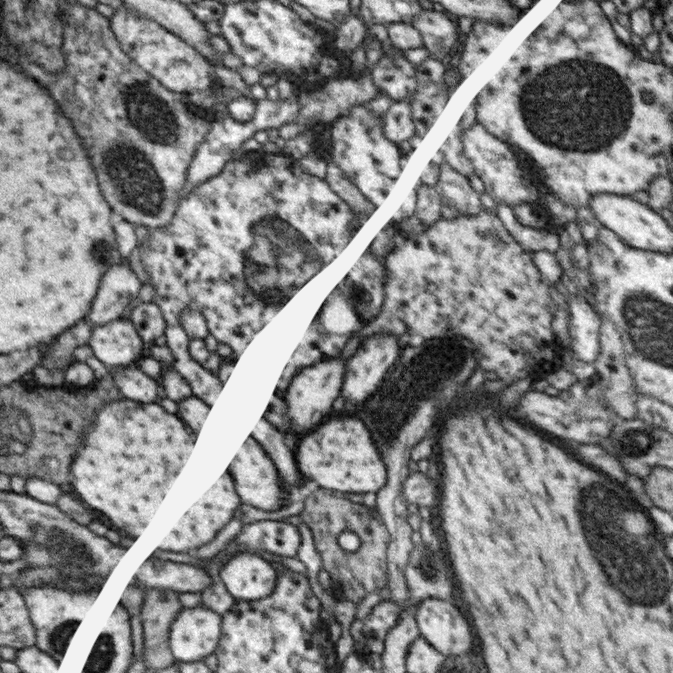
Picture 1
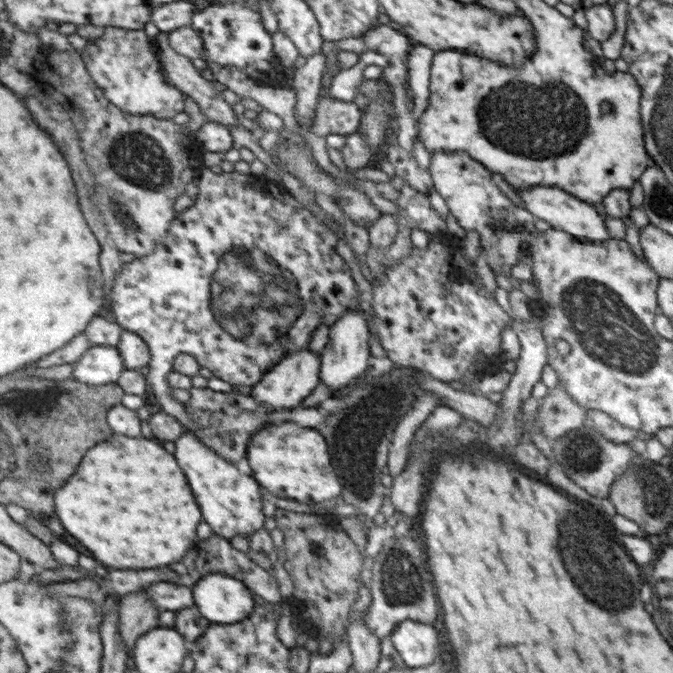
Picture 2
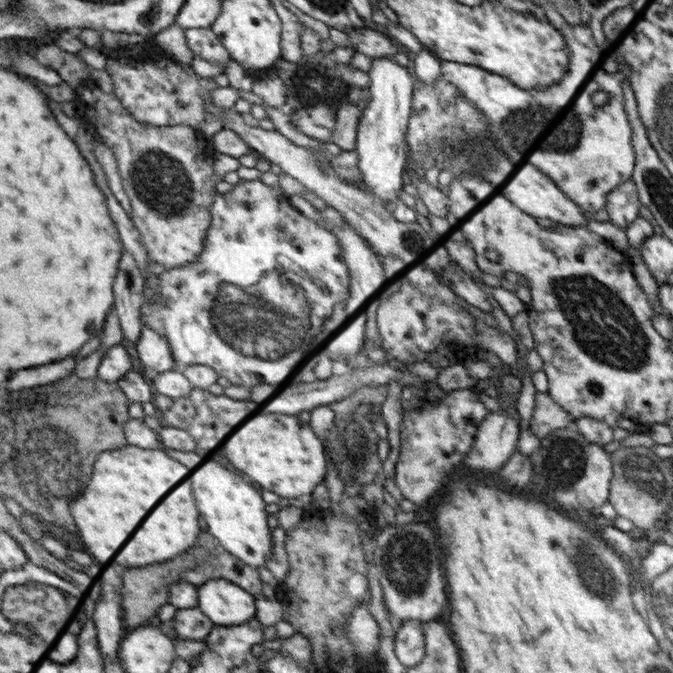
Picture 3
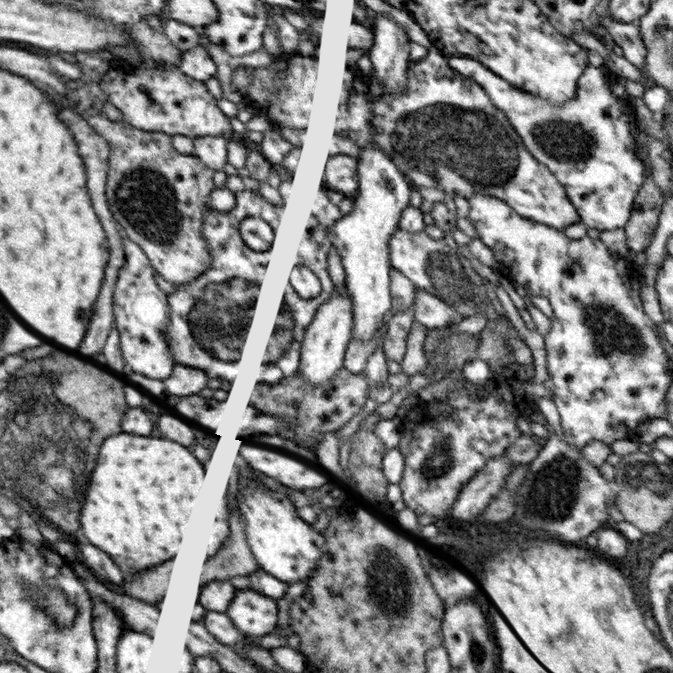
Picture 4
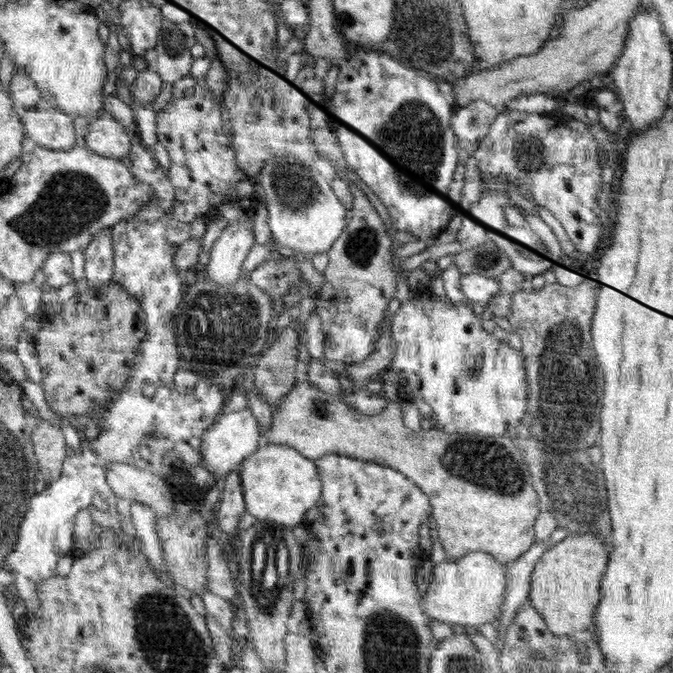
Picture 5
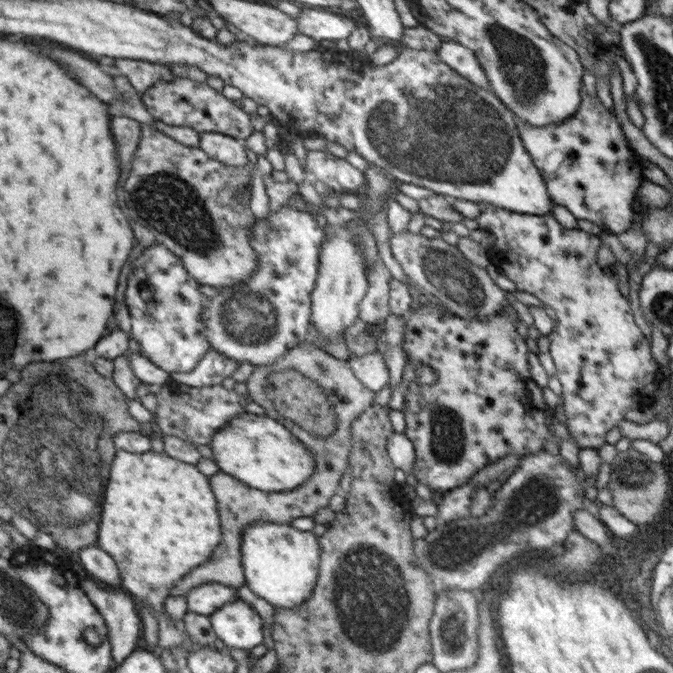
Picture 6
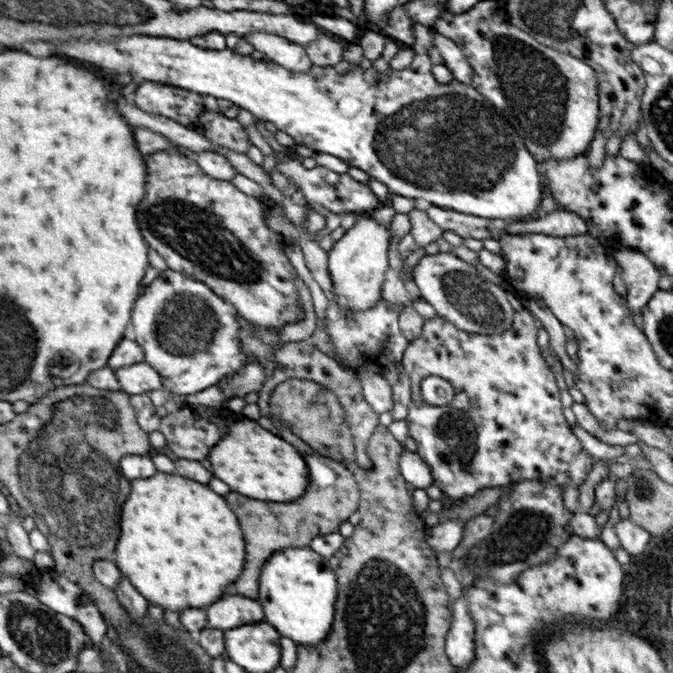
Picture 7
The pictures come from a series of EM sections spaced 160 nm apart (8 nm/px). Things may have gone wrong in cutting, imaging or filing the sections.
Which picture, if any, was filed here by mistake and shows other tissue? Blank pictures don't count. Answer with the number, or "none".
5

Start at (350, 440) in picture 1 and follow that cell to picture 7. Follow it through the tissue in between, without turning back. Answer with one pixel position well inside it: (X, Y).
(253, 462)

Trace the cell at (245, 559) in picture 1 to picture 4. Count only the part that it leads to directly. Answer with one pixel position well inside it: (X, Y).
(254, 615)

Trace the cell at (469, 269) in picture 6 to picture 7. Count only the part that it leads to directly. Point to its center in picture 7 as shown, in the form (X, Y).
(456, 290)

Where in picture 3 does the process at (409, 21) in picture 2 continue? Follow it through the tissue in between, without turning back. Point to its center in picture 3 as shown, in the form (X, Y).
(531, 53)

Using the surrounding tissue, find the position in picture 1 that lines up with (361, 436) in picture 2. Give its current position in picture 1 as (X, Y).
(398, 425)

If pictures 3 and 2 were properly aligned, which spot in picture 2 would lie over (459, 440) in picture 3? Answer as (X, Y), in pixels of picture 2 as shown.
(464, 445)

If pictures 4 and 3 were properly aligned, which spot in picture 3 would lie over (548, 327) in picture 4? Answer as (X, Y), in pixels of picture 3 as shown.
(536, 315)

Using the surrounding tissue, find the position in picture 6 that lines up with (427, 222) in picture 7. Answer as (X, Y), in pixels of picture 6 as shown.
(420, 208)

